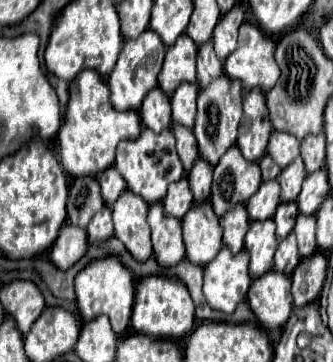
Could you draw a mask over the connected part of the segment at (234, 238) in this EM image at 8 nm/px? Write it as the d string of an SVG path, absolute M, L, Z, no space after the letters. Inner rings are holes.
M237 204L235 208L227 210L221 216L221 228L223 228L223 244L231 252L239 252L243 248L243 240L249 228L249 216L243 204Z

